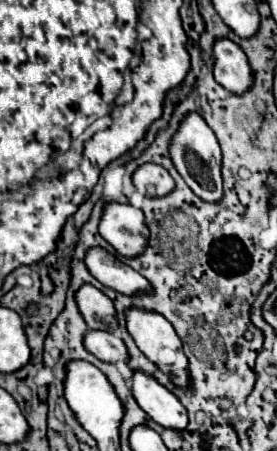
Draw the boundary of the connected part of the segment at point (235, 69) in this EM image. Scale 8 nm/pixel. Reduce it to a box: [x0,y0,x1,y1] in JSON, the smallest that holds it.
[214,40,254,94]

